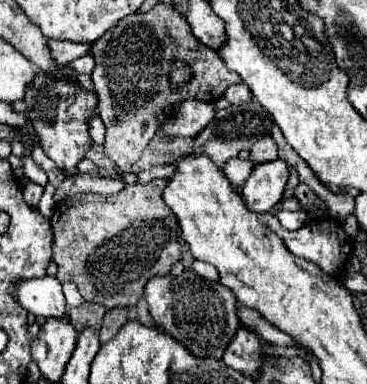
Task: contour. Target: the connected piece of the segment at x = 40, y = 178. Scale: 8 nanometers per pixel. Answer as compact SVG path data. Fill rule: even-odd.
M24 140L24 156L22 156L22 162L24 162L24 176L30 178L32 182L40 184L40 186L46 186L48 178L44 174L44 170L32 160L32 144L28 144L28 140Z

